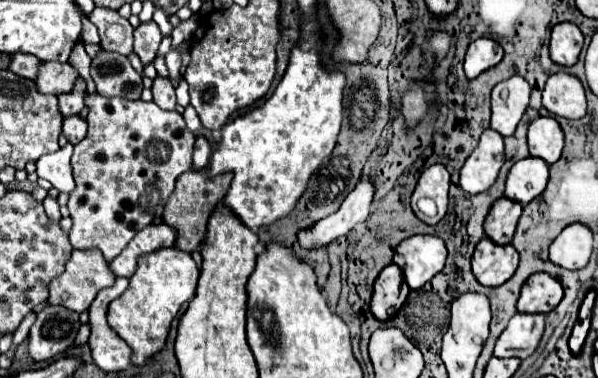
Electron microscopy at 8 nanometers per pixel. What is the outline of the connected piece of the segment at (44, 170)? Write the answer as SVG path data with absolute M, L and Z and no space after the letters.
M65 145L55 153L49 153L45 157L37 159L37 175L47 179L57 191L71 193L75 189L75 181L71 175L71 155L73 145Z

